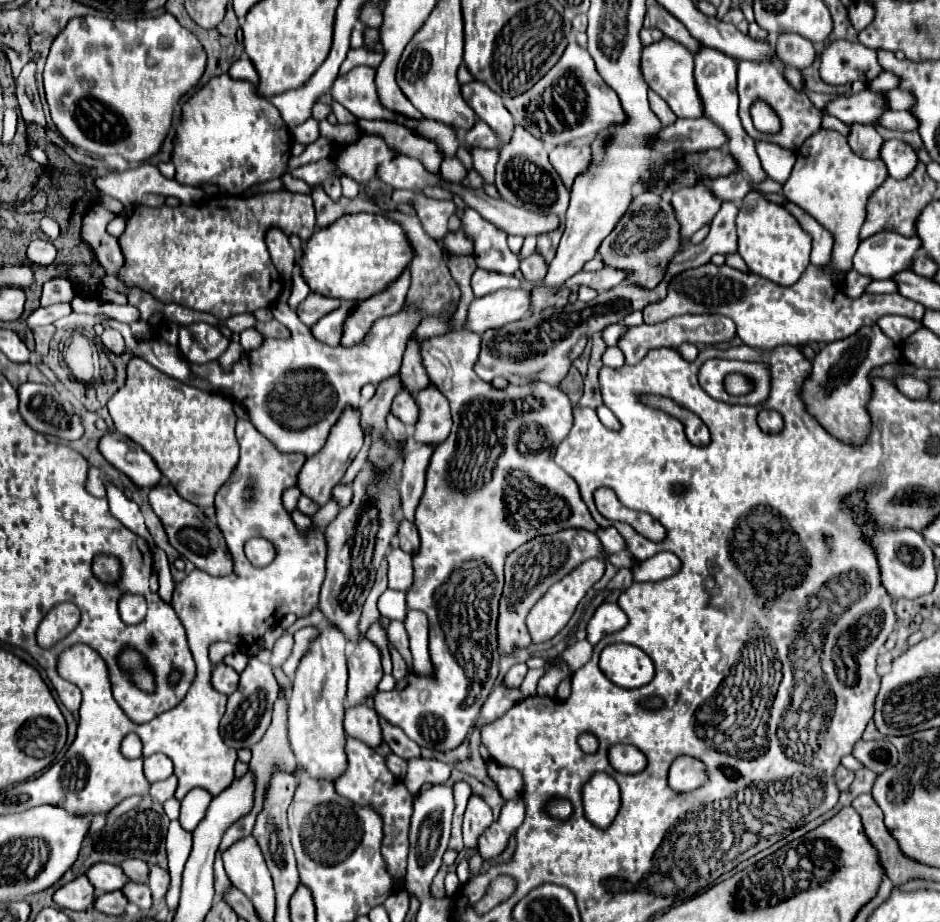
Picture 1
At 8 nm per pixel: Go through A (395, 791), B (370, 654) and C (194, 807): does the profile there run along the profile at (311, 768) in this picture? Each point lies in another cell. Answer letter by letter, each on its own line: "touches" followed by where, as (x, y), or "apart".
A: touches (346, 759)
B: touches (347, 679)
C: apart

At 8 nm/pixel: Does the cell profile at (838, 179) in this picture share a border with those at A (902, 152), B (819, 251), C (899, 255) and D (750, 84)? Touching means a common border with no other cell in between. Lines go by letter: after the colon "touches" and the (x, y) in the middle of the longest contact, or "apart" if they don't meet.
A: touches (885, 165)
B: touches (819, 223)
C: touches (854, 253)
D: touches (818, 131)

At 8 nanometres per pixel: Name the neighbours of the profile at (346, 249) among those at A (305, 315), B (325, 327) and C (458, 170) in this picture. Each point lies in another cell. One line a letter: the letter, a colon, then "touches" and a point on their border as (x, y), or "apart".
A: touches (327, 295)
B: touches (352, 300)
C: apart

